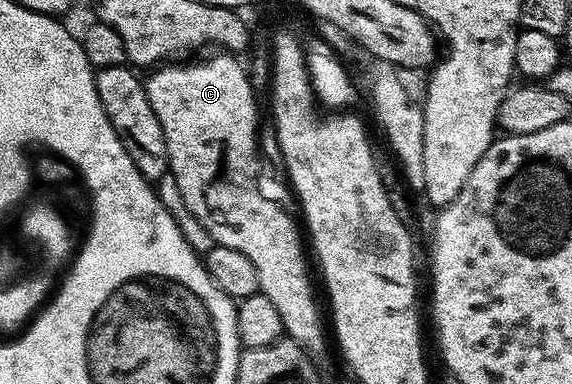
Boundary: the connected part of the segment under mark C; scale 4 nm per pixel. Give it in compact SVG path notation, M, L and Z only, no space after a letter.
M232 54L214 55L218 56L210 56L207 60L198 60L195 64L190 64L191 62L171 62L165 66L158 66L147 75L151 75L150 77L145 77L144 83L148 102L152 102L152 110L164 130L164 142L168 146L168 158L170 159L168 172L174 176L176 185L179 186L180 194L184 198L184 205L199 220L201 226L204 226L204 230L211 235L215 245L240 250L240 254L244 254L244 258L248 258L252 262L252 266L256 266L256 278L261 295L266 296L268 302L272 302L272 306L276 306L276 310L280 313L280 322L285 335L289 339L295 340L307 352L317 354L317 352L325 350L326 340L322 337L322 316L318 313L318 304L314 301L314 288L310 285L309 274L306 273L306 256L302 253L302 240L298 237L298 228L294 225L293 218L276 201L269 200L258 189L258 108L254 105L254 101L256 101L254 89L251 87L247 69L245 67L242 69L242 64L238 61L241 59Z

